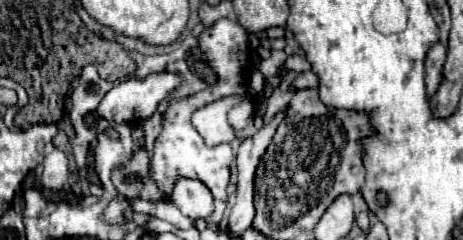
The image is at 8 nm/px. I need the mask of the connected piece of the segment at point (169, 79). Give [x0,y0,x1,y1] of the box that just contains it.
[98,73,180,123]

